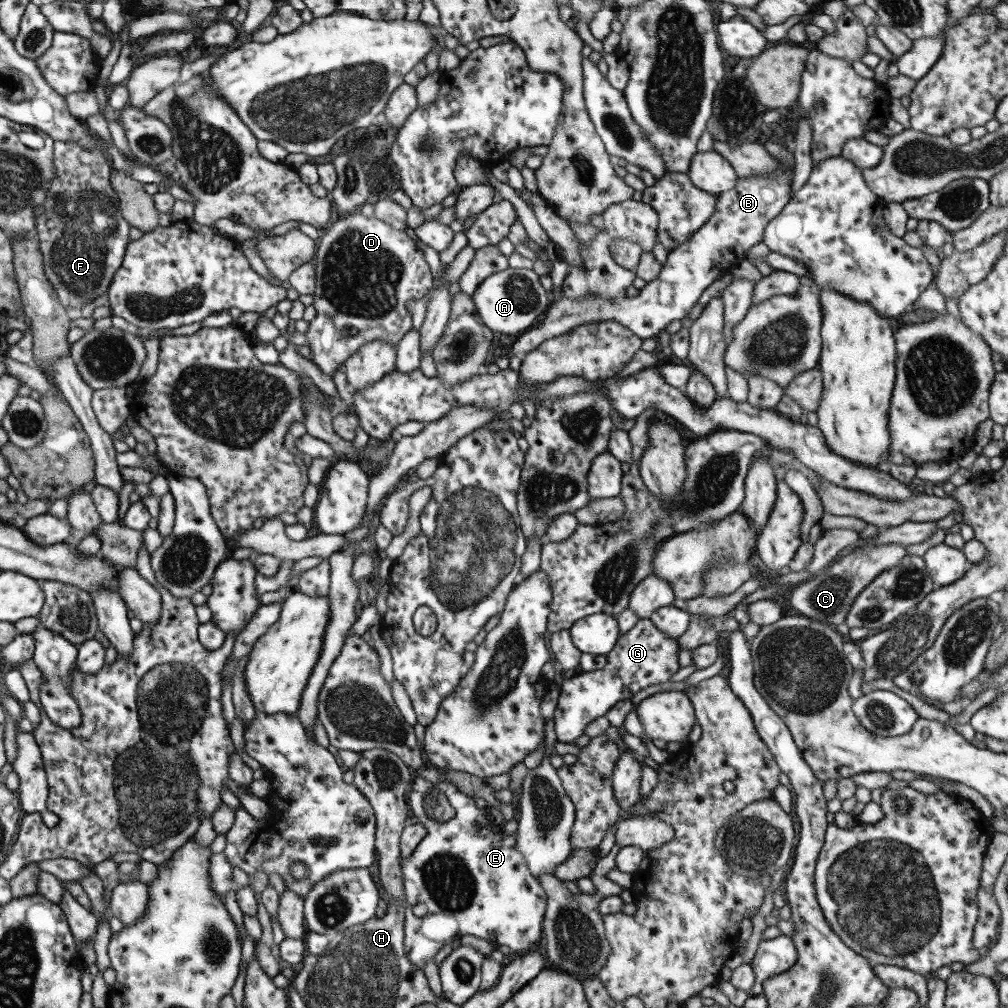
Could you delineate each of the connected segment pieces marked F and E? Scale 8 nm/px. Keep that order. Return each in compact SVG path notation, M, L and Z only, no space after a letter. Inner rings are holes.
M52 142L54 177L48 184L45 202L35 208L34 234L42 256L42 269L46 279L56 292L60 303L70 313L105 294L113 273L122 263L122 258L130 241L130 226L123 220L119 210L119 202L110 183L112 166L103 157L103 150L85 150L75 142Z
M414 773L407 793L407 804L412 816L416 816L418 823L427 831L415 850L407 858L400 858L404 890L403 948L409 962L422 970L427 960L457 934L471 934L495 947L503 944L517 955L534 949L541 938L546 894L527 868L523 855L515 848L515 832L502 836L501 825L493 823L475 806L470 796L463 794L449 781L432 784ZM419 902L427 906L423 916L413 914L413 906Z

